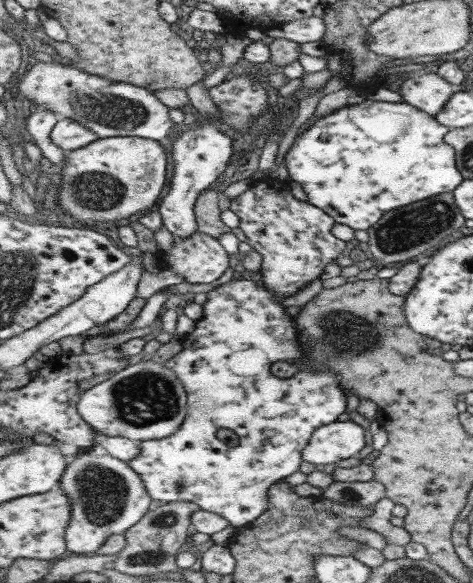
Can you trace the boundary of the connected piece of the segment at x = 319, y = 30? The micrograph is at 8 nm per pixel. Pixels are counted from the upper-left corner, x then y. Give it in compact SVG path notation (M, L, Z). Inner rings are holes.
M312 16L304 20L294 20L290 24L272 28L272 30L262 31L268 38L287 39L296 43L300 43L305 47L316 47L324 40L327 25L324 18Z

